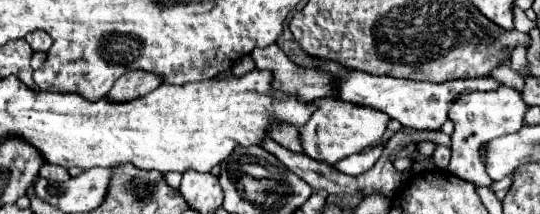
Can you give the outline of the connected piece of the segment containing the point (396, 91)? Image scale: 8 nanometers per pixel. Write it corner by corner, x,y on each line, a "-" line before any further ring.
322,60
322,68
330,70
338,78
338,96
346,102
356,102
362,106
372,106
376,110
386,112
390,118
398,120
406,128
414,130
440,130
440,126
448,118
448,110
452,102
468,92
474,90
496,90
500,84
494,78
470,78
470,80
448,80
444,84
432,84
432,82
414,82
404,78
392,78
392,76
372,76
358,70
348,70
338,62

